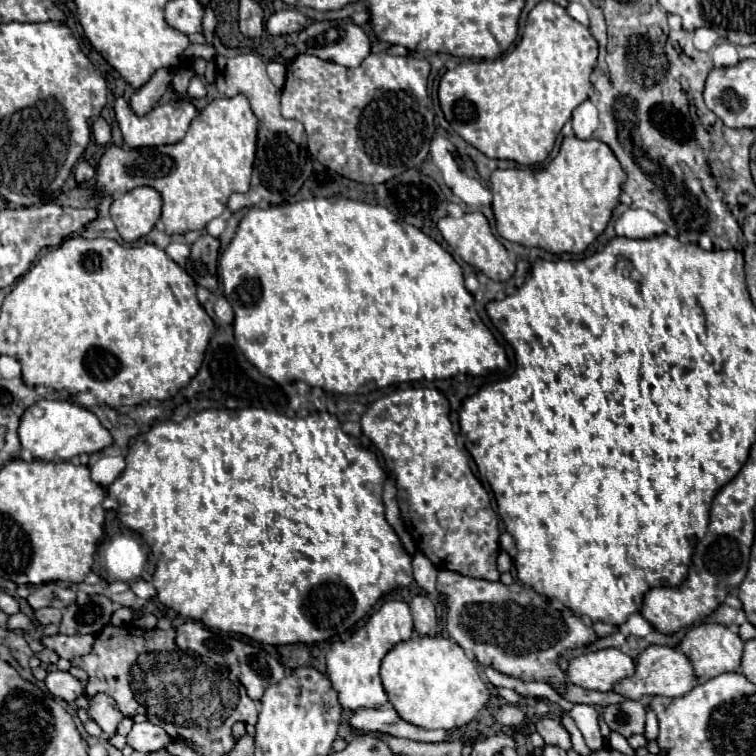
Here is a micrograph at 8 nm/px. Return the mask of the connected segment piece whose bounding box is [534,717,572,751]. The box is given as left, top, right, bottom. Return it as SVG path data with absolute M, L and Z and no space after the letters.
M542 717L536 721L536 731L542 735L542 739L548 743L548 745L558 745L562 749L572 749L572 743L570 743L570 735L568 731L562 727L560 721L554 721L550 717Z

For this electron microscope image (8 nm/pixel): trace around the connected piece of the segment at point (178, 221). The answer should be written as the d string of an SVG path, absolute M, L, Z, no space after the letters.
M244 95L214 99L190 123L186 137L174 145L160 147L108 147L96 167L96 193L114 195L134 187L154 187L162 195L162 215L156 228L174 235L202 231L204 225L220 217L232 193L246 193L256 155L258 119Z

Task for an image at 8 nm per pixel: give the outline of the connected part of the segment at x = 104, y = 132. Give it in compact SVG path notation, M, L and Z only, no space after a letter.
M98 117L94 123L92 123L92 133L94 133L94 137L96 137L96 143L98 145L106 145L108 141L110 141L110 125L102 119L102 117Z

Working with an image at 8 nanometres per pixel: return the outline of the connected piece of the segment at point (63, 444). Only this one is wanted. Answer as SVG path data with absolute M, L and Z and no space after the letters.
M40 399L34 405L30 405L20 417L18 437L26 451L30 451L36 459L44 459L44 461L58 461L58 459L70 461L80 453L96 453L112 445L112 437L108 429L100 425L98 417L92 411L68 401L56 401L56 399L54 401Z

